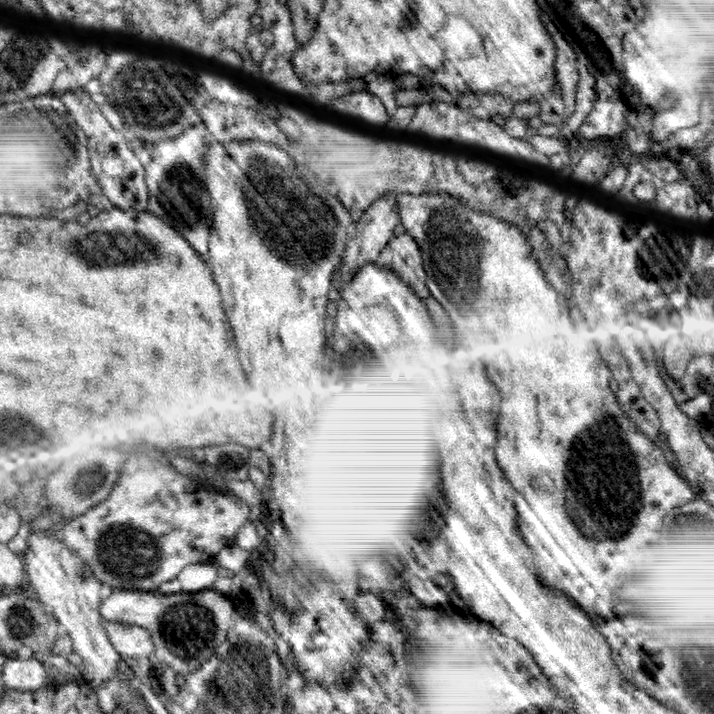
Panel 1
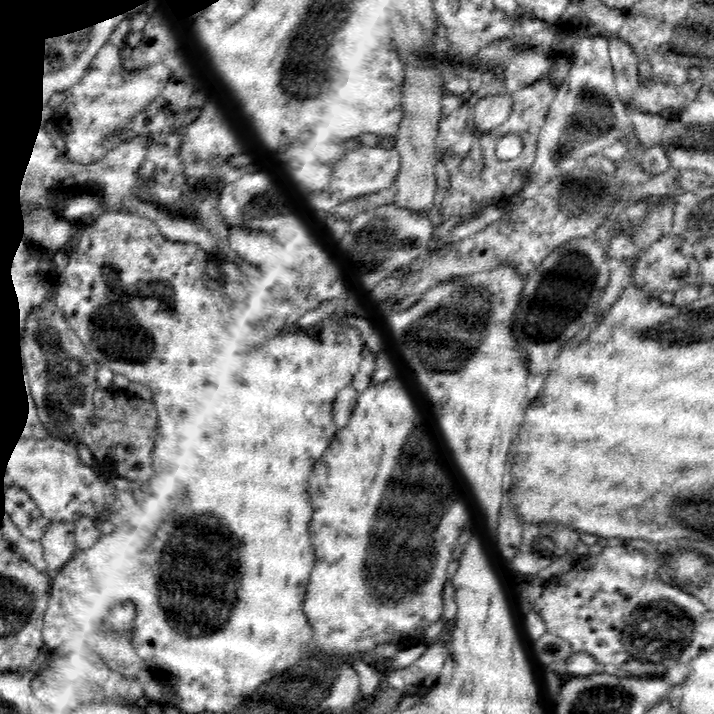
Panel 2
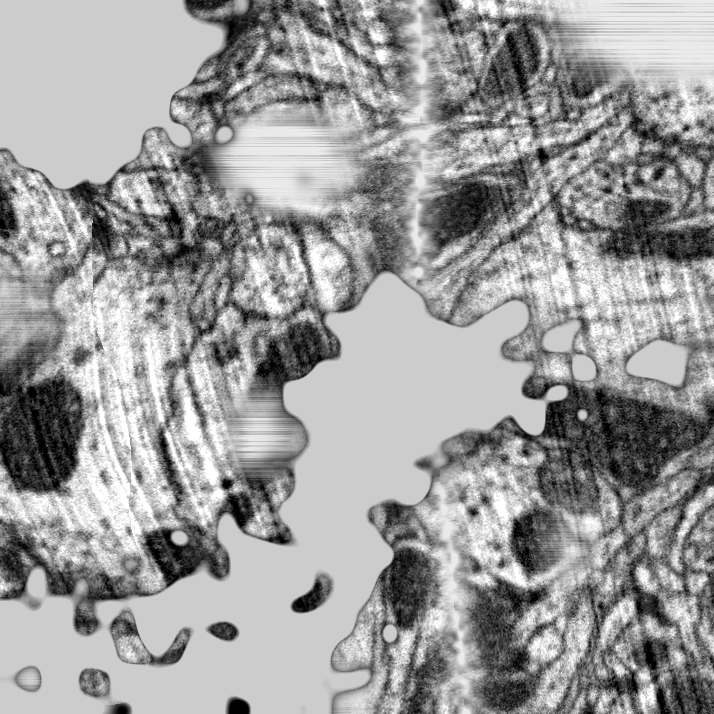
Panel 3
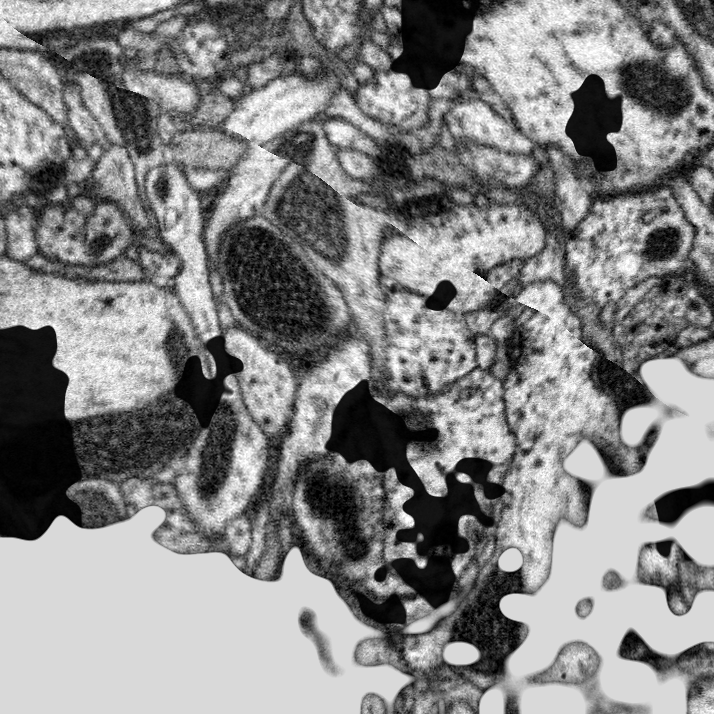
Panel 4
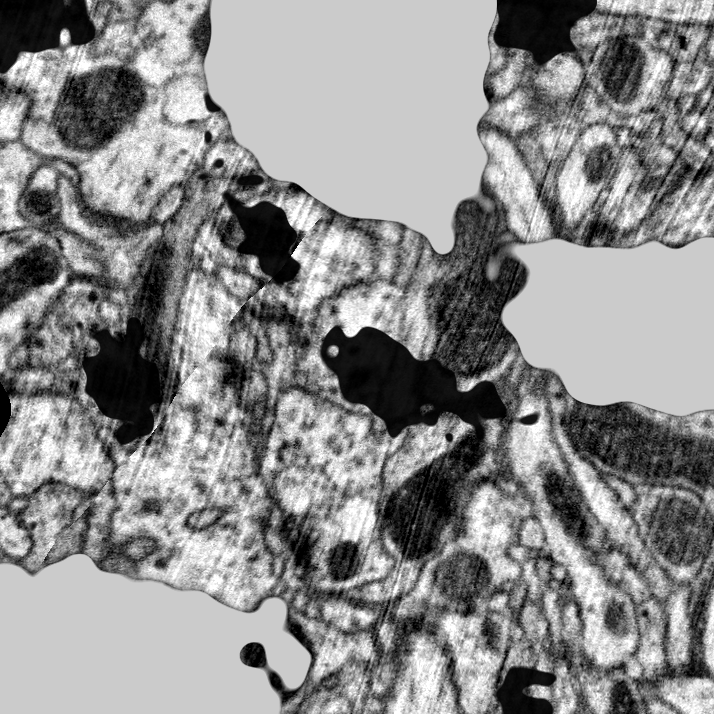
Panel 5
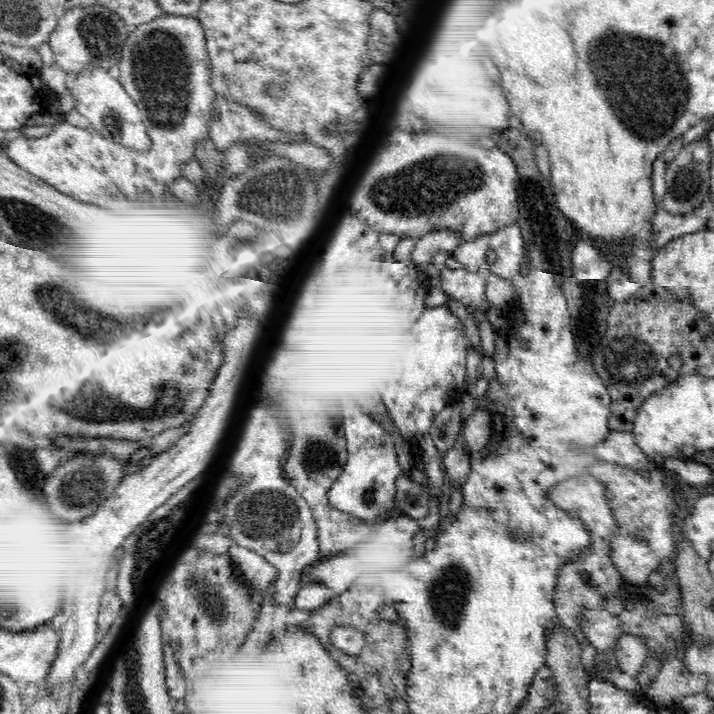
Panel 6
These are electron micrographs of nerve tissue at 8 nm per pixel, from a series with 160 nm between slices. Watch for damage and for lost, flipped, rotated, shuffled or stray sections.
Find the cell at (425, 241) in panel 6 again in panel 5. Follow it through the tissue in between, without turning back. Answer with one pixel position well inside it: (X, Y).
(237, 283)

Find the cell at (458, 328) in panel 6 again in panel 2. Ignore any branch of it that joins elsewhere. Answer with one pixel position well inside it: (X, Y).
(390, 492)

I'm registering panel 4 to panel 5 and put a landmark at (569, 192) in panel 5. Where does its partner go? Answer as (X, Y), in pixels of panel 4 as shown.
(192, 201)

